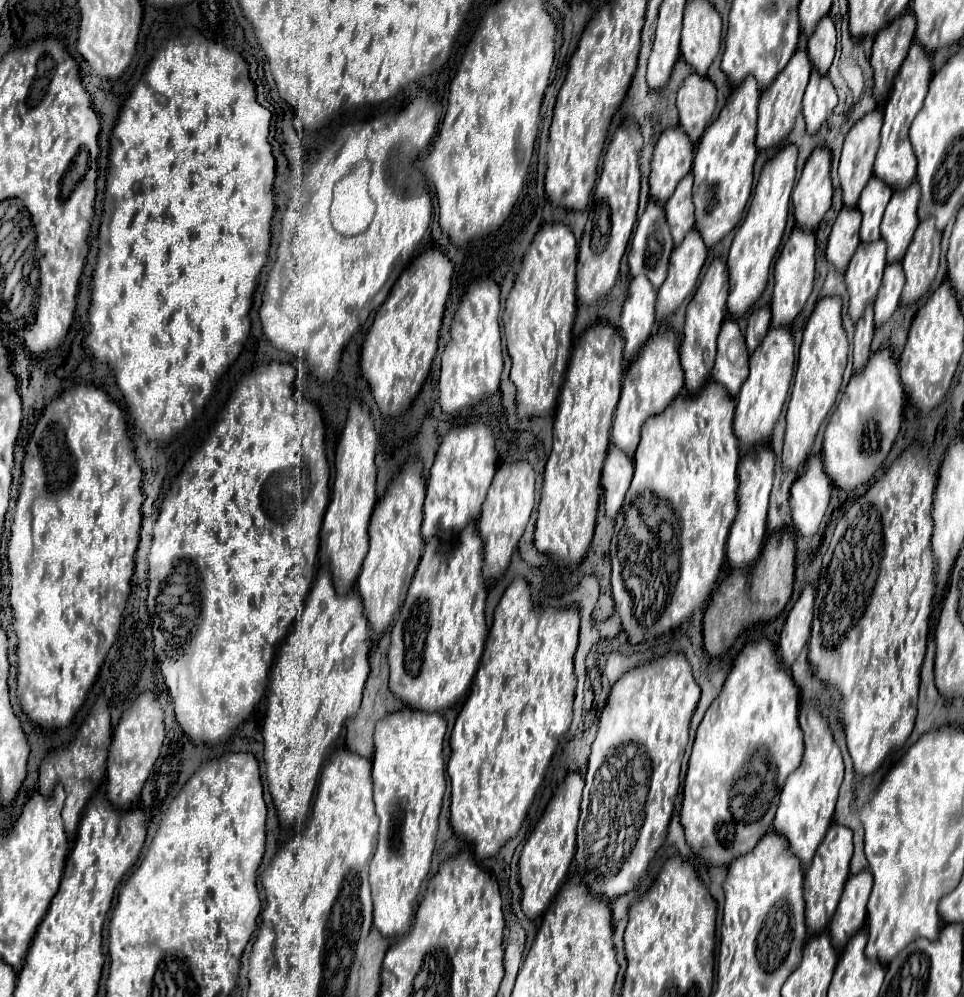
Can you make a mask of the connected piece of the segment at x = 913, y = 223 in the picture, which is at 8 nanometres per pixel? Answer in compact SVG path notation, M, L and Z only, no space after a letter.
M914 181L904 191L894 191L888 211L882 219L882 239L888 245L888 263L902 261L906 255L906 249L914 237L914 231L918 227L918 209L920 201L920 187Z

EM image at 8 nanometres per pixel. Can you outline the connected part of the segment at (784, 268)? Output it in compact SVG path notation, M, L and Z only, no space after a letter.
M794 229L782 247L782 253L774 267L774 293L772 293L772 327L792 325L796 315L804 309L806 299L812 293L816 275L816 237L814 233Z

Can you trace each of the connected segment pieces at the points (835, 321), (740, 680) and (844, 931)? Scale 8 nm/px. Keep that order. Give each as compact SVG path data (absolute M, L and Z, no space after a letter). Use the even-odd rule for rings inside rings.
M824 297L816 303L816 309L804 329L800 357L798 357L798 371L794 377L794 387L786 413L788 427L786 427L784 455L782 455L784 471L798 469L806 463L814 447L816 433L840 393L842 375L848 363L848 341L846 341L846 331L842 327L840 311L842 311L842 301L838 297Z
M768 639L748 643L736 657L734 667L714 703L708 707L692 747L688 761L688 773L684 781L684 801L680 821L686 833L686 841L696 855L696 845L712 849L714 865L728 865L728 861L748 853L762 835L772 829L774 813L778 807L778 795L782 791L784 779L800 765L802 759L802 731L798 725L800 697L792 675L778 665L774 647ZM736 821L736 841L734 847L724 847L718 839L718 827Z
M868 869L860 871L858 875L852 875L844 887L844 893L842 893L842 899L838 903L838 909L836 909L836 915L832 917L832 923L830 923L830 937L832 937L832 945L836 949L842 949L846 947L846 943L850 941L850 937L860 931L866 923L866 903L868 903L868 897L870 897L870 889L872 889L872 873Z

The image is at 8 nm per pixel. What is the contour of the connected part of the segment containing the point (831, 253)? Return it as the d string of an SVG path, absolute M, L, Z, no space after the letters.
M842 209L832 225L826 257L840 273L846 271L856 247L860 245L860 237L858 237L860 219L862 215L858 209Z

